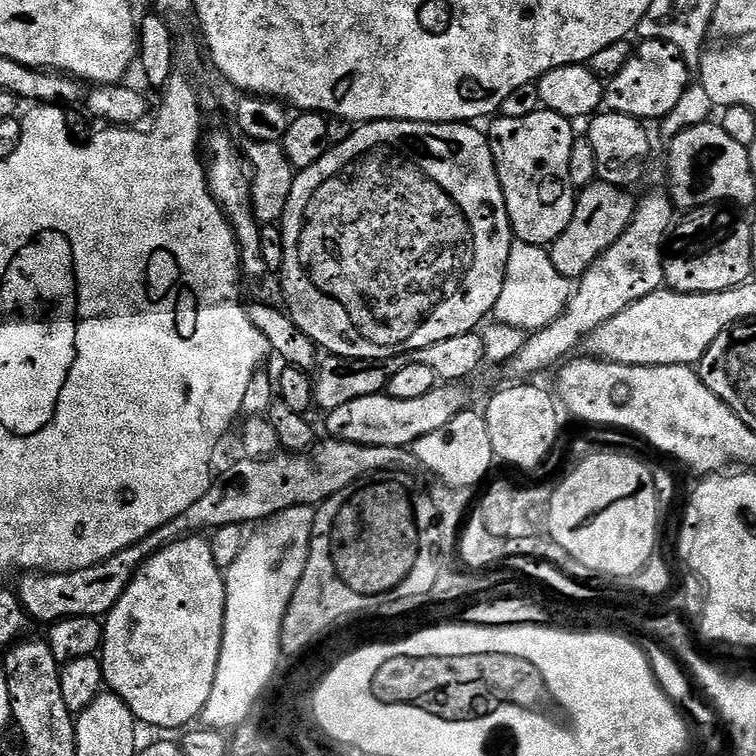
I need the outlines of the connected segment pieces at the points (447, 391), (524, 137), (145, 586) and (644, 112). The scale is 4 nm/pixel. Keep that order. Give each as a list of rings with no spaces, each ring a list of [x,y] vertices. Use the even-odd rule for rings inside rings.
[[[456,382],[441,383],[430,390],[430,394],[422,394],[422,398],[394,398],[387,394],[354,398],[354,402],[346,402],[346,406],[338,406],[327,413],[327,435],[334,440],[366,446],[408,448],[415,440],[422,438],[422,434],[430,434],[446,426],[450,418],[468,407],[468,392]]]
[[[541,110],[526,114],[526,118],[500,116],[489,124],[488,145],[512,223],[512,235],[521,244],[550,246],[570,226],[578,195],[570,182],[573,121]]]
[[[193,534],[173,540],[148,557],[137,568],[122,598],[118,598],[115,606],[103,617],[104,642],[98,659],[107,691],[122,698],[141,725],[184,730],[199,721],[200,711],[210,699],[214,674],[218,670],[225,602],[224,572],[214,562],[208,540],[203,535]]]
[[[640,40],[632,49],[630,62],[626,62],[626,66],[622,66],[622,70],[618,70],[618,74],[614,74],[614,78],[610,78],[605,83],[603,107],[607,111],[626,114],[641,122],[649,122],[648,120],[660,122],[674,110],[674,106],[681,101],[682,94],[690,85],[688,72],[690,72],[690,65],[684,61],[684,55],[682,50],[678,50],[678,46],[661,40]]]

